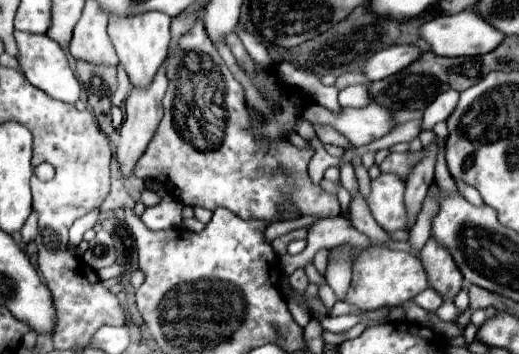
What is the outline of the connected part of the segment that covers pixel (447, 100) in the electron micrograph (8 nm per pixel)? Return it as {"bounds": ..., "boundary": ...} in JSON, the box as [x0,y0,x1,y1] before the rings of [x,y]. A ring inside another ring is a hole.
{"bounds":[423,90,459,130],"boundary":[[[455,90],[443,92],[437,96],[423,112],[423,130],[431,130],[437,122],[445,122],[445,116],[449,116],[457,106],[459,94]]]}

